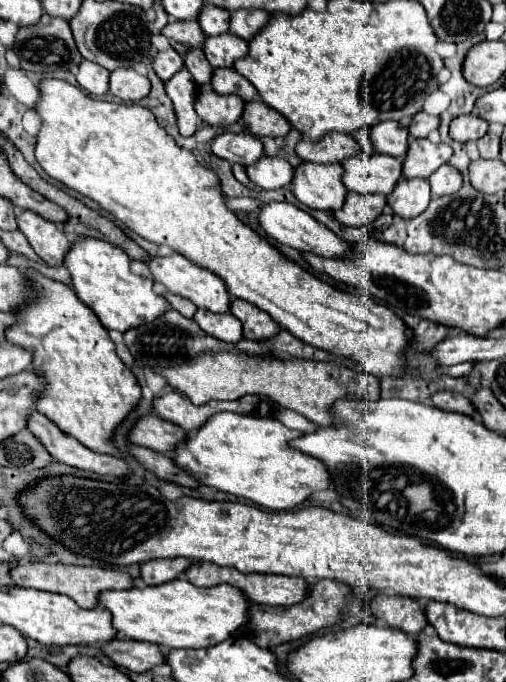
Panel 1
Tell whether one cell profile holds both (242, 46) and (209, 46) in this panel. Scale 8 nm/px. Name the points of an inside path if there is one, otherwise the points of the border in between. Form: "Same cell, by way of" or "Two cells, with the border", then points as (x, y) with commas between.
Same cell, by way of (210, 45)

